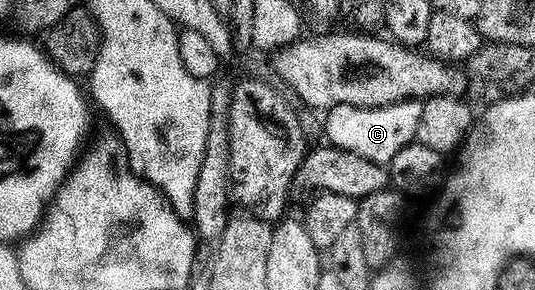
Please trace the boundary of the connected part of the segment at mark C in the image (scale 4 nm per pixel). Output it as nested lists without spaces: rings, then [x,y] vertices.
[[[402,100],[380,108],[333,106],[326,109],[325,116],[327,121],[323,124],[323,132],[327,135],[326,143],[330,147],[361,154],[361,158],[387,166],[397,150],[415,140],[417,122],[421,118],[421,103],[418,100]]]

